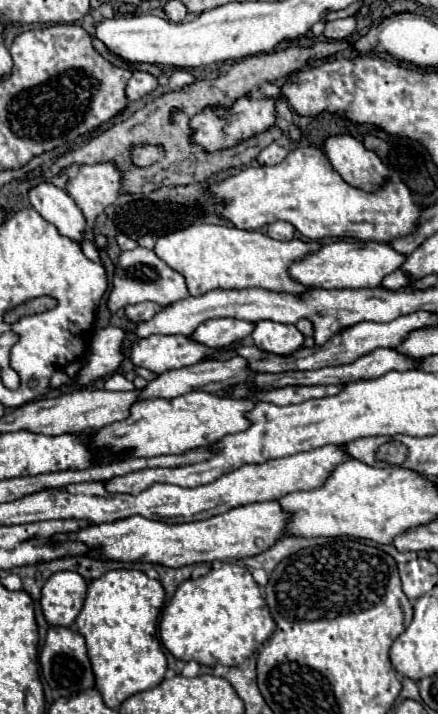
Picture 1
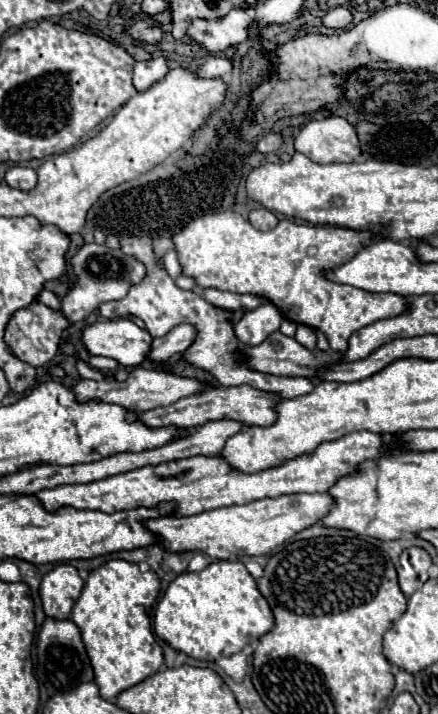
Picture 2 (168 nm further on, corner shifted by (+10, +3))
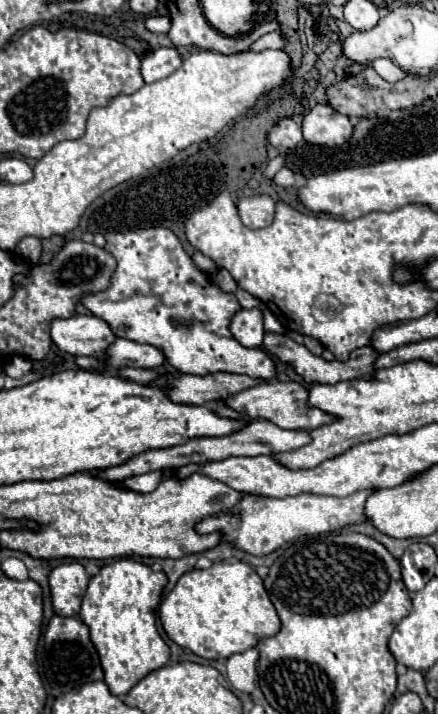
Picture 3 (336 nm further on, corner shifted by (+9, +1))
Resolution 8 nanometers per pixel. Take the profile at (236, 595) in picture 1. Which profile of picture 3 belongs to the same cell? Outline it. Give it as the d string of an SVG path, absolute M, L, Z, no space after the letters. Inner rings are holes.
M217 561L209 569L187 571L177 581L173 591L163 599L163 603L159 607L159 619L171 641L175 641L177 645L181 645L185 649L191 649L195 655L199 655L203 659L219 659L219 657L227 659L235 653L243 653L243 651L255 647L259 639L275 635L281 627L277 611L263 587L261 577L255 573L255 569L251 565L247 565L243 561L237 561L231 565Z

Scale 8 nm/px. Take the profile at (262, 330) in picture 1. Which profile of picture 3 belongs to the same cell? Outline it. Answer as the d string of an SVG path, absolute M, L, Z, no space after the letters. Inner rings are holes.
M241 309L231 321L231 333L243 347L259 347L265 335L263 311L261 309Z

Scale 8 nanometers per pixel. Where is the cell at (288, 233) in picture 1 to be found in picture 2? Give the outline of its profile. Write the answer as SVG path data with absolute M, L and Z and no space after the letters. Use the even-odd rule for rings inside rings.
M260 207L260 209L250 211L248 221L252 223L252 227L256 227L256 229L260 229L260 231L270 231L272 227L276 227L278 217L276 217L272 211L268 211L268 209Z

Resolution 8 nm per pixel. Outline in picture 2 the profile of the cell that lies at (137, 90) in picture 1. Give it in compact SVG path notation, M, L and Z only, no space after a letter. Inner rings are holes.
M152 57L150 61L140 61L134 67L134 87L138 91L148 89L152 83L160 81L168 73L168 59L166 57Z

